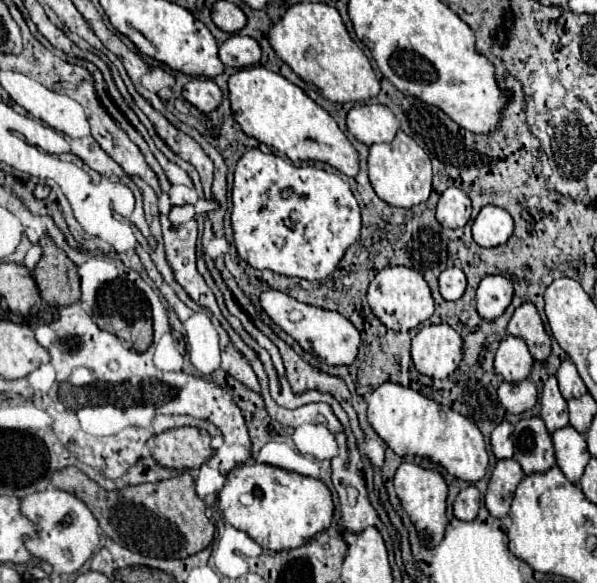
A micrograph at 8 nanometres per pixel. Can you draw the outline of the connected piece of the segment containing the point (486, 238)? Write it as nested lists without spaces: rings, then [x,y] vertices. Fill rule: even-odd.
[[[485,205],[473,221],[473,241],[485,249],[507,243],[513,235],[511,215],[495,205]]]

